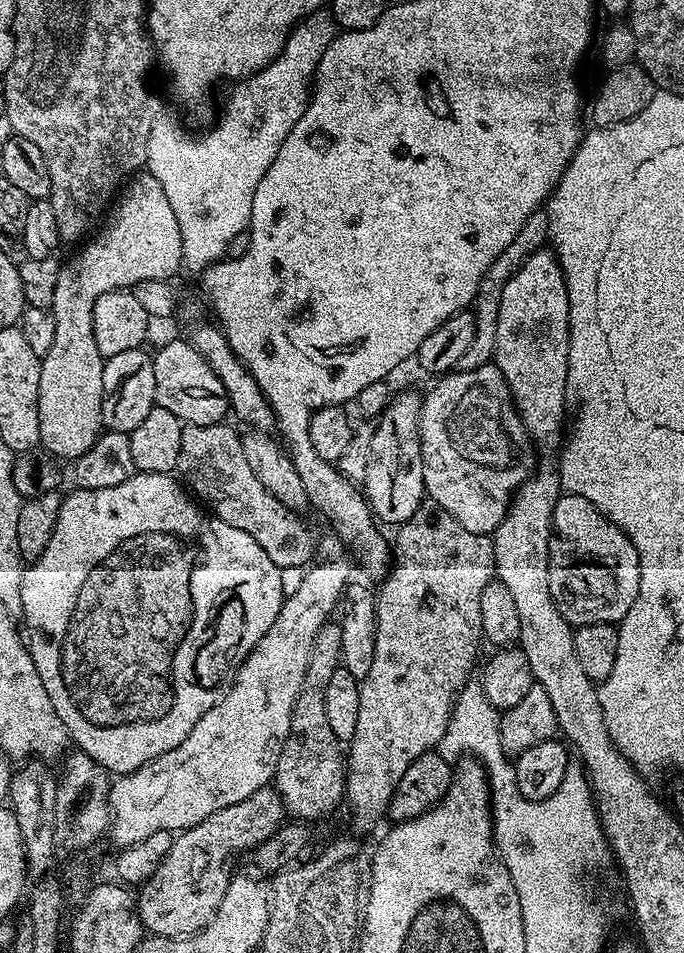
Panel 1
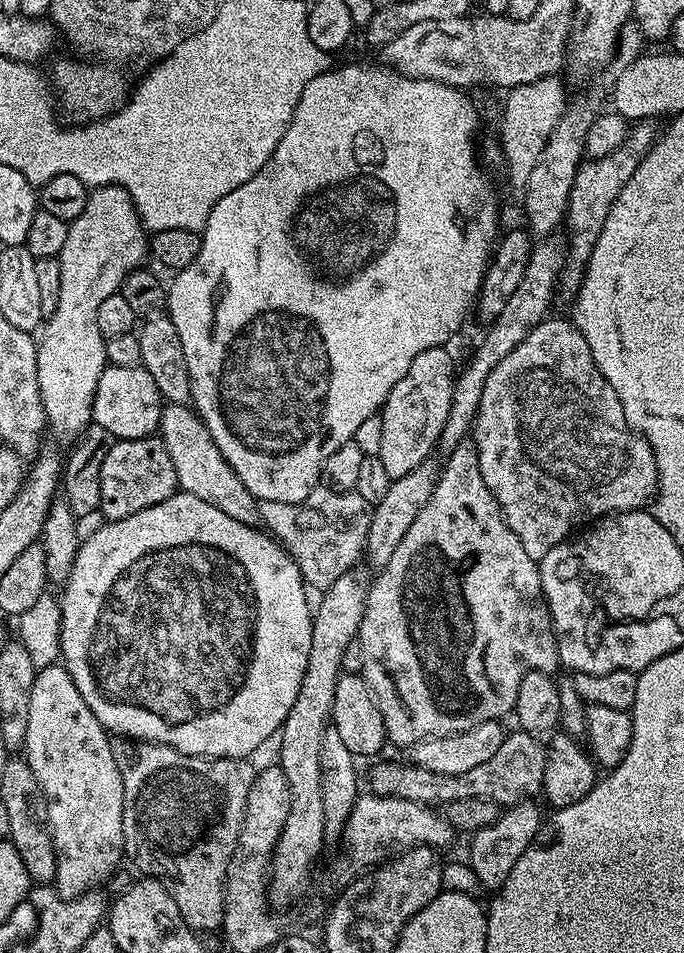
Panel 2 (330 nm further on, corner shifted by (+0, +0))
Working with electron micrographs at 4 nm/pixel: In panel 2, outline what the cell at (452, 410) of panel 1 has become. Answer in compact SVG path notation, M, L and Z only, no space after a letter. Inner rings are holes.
M549 318L534 326L534 330L530 330L530 334L526 334L526 338L522 338L522 342L518 342L518 346L514 346L514 350L510 350L510 354L506 354L506 358L502 358L502 362L498 362L494 370L490 370L490 378L486 378L486 386L482 386L482 402L478 402L474 439L478 450L478 466L482 466L482 478L486 478L486 486L490 486L500 507L500 513L510 526L510 530L518 534L518 542L522 542L526 554L530 554L530 558L537 562L546 558L546 554L550 554L554 546L569 539L573 530L610 516L614 512L634 512L643 509L647 505L644 503L648 499L651 501L658 492L656 459L651 446L648 445L648 440L633 430L631 420L626 418L622 410L622 402L618 394L614 394L614 386L610 386L610 382L602 378L602 370L598 370L594 362L594 354L590 354L590 346L586 338L582 338L582 330L578 330L568 318L564 320Z

